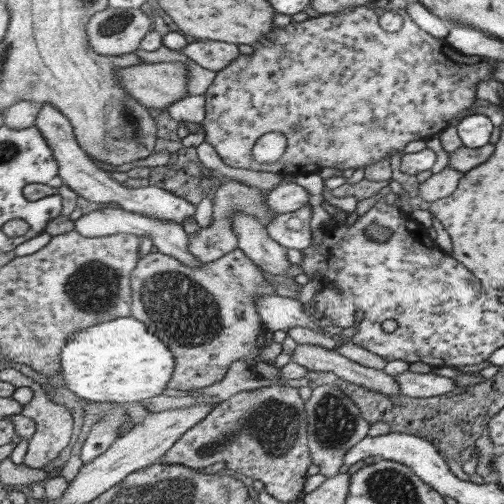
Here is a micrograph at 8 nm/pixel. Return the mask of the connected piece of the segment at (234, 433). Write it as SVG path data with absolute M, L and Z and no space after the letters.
M273 384L270 387L243 391L235 396L223 400L222 404L215 406L203 420L188 431L170 450L163 462L182 464L188 468L209 470L215 462L224 462L225 467L241 473L252 480L261 481L265 490L271 496L284 503L295 503L301 498L309 474L309 432L306 403L300 395L300 388L292 388L283 384Z

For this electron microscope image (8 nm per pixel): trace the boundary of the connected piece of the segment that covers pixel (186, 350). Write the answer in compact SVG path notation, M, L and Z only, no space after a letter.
M237 248L215 262L204 263L201 268L189 268L176 257L159 250L147 253L139 259L132 272L132 294L133 316L148 325L148 331L159 336L175 352L176 374L169 382L169 388L187 391L207 388L221 382L235 361L245 359L251 367L261 363L264 344L260 340L265 327L260 309L257 308L257 299L259 295L275 293L261 274L261 267L248 258L243 250Z

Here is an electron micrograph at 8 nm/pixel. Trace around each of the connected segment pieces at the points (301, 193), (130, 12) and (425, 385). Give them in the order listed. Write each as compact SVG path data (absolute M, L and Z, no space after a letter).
M281 182L267 196L269 208L277 214L295 212L309 204L309 192L295 182Z
M108 7L103 12L97 12L89 21L89 44L103 56L123 56L139 49L149 30L151 20L143 10Z
M405 370L393 376L399 394L409 398L429 398L455 390L455 380L438 376L433 373L413 373Z

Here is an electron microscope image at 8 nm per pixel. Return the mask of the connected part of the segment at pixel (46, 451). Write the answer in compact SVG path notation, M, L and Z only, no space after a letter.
M38 392L35 398L27 405L23 405L21 416L31 418L37 422L36 436L23 444L17 444L11 454L10 460L16 466L27 466L31 469L45 469L53 460L61 458L61 452L71 444L73 440L73 416L67 412L65 406L57 406L43 392Z

